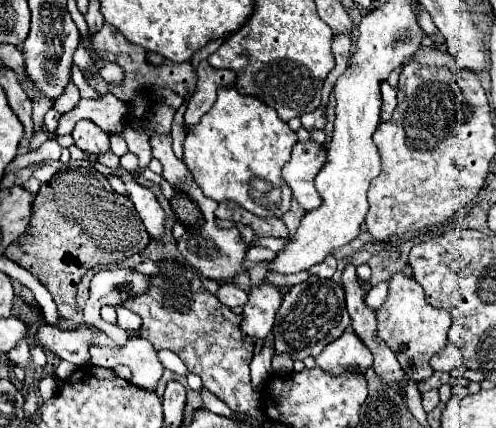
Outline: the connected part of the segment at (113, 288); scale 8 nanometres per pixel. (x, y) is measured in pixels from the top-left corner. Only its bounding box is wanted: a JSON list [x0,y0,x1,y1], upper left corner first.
[84,267,152,346]

